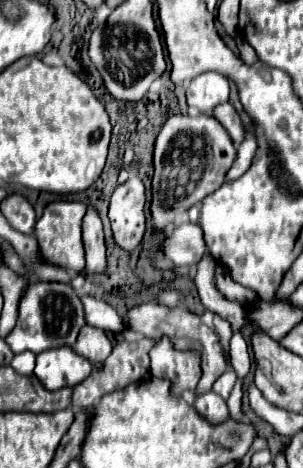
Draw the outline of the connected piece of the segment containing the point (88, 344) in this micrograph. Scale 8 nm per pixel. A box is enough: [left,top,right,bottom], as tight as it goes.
[74,325,112,363]

